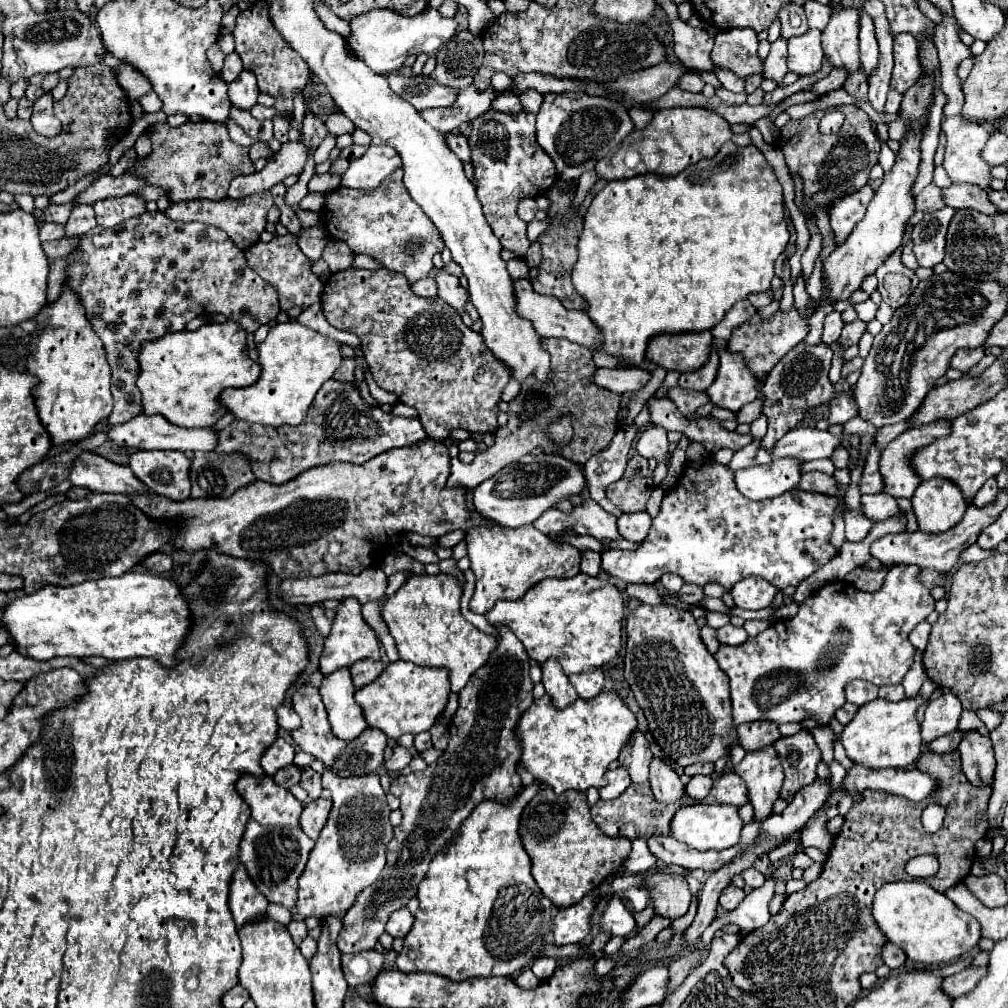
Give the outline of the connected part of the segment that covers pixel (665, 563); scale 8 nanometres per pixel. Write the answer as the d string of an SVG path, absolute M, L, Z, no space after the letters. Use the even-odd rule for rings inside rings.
M704 459L704 461L698 461L698 463L686 463L686 469L684 469L684 475L682 479L678 481L678 485L666 493L664 501L662 501L662 507L660 507L660 513L652 519L652 527L650 527L650 533L648 537L642 541L642 545L636 549L636 551L620 551L620 549L608 549L602 553L602 571L610 577L616 577L616 579L622 579L626 583L656 583L660 579L662 573L676 573L680 575L686 583L694 583L694 585L700 585L704 587L706 583L720 583L722 587L726 589L732 589L734 583L738 583L740 579L744 577L750 577L750 575L760 575L762 579L766 579L768 583L772 583L776 589L786 589L790 585L798 585L802 579L806 579L808 575L812 575L818 567L822 567L824 563L828 563L832 557L838 555L838 549L834 545L828 543L828 537L832 533L832 521L834 521L834 509L836 509L836 499L834 497L828 497L828 495L818 495L818 493L800 493L796 489L792 489L790 493L784 493L780 497L774 497L774 499L768 499L768 501L746 501L744 497L740 497L734 481L732 481L732 471L724 465L718 465L714 463L712 459Z

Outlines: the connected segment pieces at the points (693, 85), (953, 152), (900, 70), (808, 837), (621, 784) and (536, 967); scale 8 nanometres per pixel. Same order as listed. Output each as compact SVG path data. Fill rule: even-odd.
M682 75L678 80L678 87L680 87L680 89L692 91L692 93L700 93L704 85L706 85L706 83L702 81L700 75Z
M960 115L952 117L952 119L944 119L942 121L942 131L946 135L946 153L944 153L944 169L948 173L948 177L954 183L972 183L978 185L982 189L990 189L990 165L984 161L982 157L982 149L984 149L990 133L976 123L968 123L964 121Z
M902 33L894 39L894 71L890 87L898 93L904 93L910 89L922 73L920 61L918 61L918 43L912 35Z
M826 807L818 809L810 819L808 823L802 827L802 835L800 835L800 843L804 849L808 847L816 847L820 849L824 855L830 853L832 849L832 841L834 837L828 833L826 829Z
M618 767L614 771L608 771L606 773L606 785L598 789L600 791L600 799L604 799L604 801L616 799L616 797L620 797L626 791L628 785L630 785L628 771L624 771L622 767Z
M542 957L542 959L534 961L534 965L532 965L532 971L534 971L534 975L540 981L550 979L552 973L554 973L554 969L556 969L556 959L552 959L552 957Z

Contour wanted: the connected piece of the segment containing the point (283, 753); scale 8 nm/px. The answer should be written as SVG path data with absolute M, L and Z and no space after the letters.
M278 737L274 741L274 745L268 747L268 751L264 753L264 757L262 757L262 769L268 775L274 775L278 769L284 769L284 767L292 765L294 763L294 755L296 755L294 747L288 741L284 741L282 737Z

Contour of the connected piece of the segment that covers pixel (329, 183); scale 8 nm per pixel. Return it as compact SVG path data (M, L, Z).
M324 173L324 175L314 175L308 183L310 191L332 191L340 187L342 175L340 173Z

